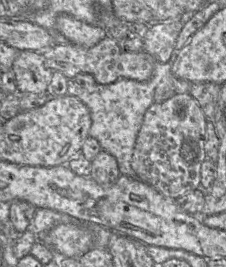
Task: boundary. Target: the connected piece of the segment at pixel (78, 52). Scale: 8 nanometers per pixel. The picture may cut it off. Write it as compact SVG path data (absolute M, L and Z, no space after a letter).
M108 35L90 48L75 44L53 44L40 52L53 71L60 71L68 79L74 79L80 73L89 73L95 78L97 84L101 85L111 84L120 79L147 81L151 78L156 63L154 58L145 51L126 52L122 50L117 42Z

